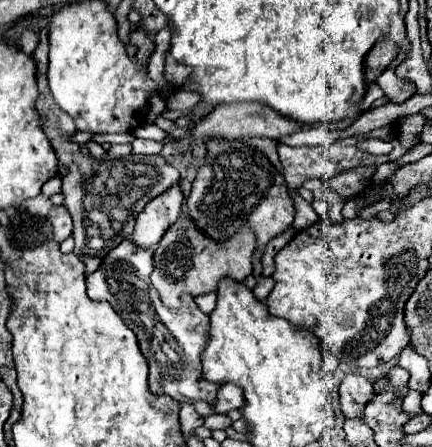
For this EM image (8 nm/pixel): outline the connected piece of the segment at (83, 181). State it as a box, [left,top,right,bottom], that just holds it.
[32,29,180,273]

